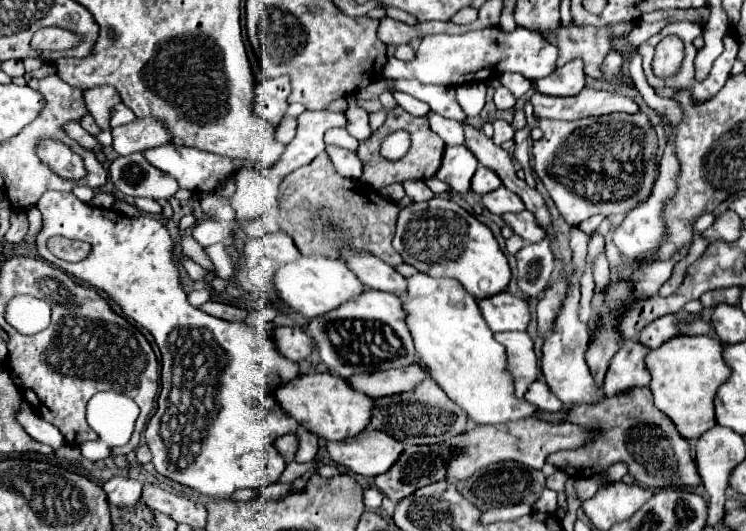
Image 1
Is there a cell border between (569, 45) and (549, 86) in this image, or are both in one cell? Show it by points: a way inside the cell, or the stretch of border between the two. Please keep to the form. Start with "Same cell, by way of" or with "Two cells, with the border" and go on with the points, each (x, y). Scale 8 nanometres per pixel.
Two cells, with the border (557, 68), (565, 66), (570, 60), (573, 60), (575, 57), (580, 56), (582, 57), (585, 63), (585, 73), (587, 77)

